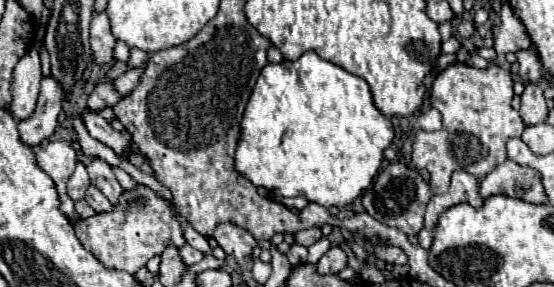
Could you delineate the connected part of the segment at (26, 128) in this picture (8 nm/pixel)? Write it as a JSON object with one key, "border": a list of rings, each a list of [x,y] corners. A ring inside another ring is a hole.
{"border":[[[52,77],[42,79],[40,97],[34,115],[18,123],[22,143],[34,147],[54,133],[58,125],[58,115],[62,111],[62,95],[64,95],[62,87]]]}

